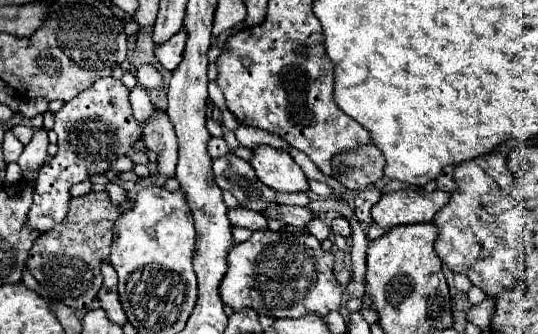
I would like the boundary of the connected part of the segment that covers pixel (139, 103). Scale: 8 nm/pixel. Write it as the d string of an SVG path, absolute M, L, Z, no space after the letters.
M135 86L131 90L131 106L133 106L133 114L135 114L135 120L141 124L141 128L145 128L149 116L155 112L155 106L147 94L147 90Z

